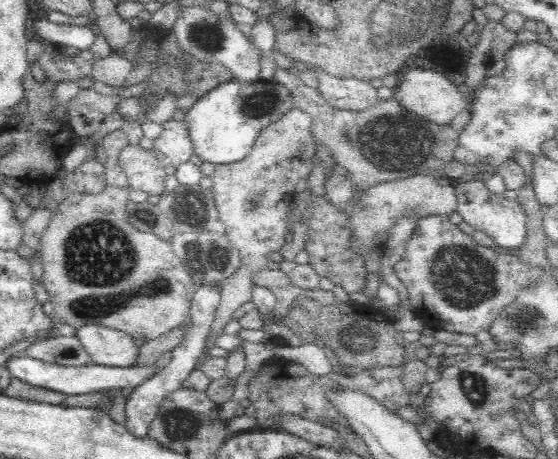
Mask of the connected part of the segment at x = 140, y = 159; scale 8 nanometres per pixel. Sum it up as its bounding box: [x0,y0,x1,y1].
[119,144,168,196]

